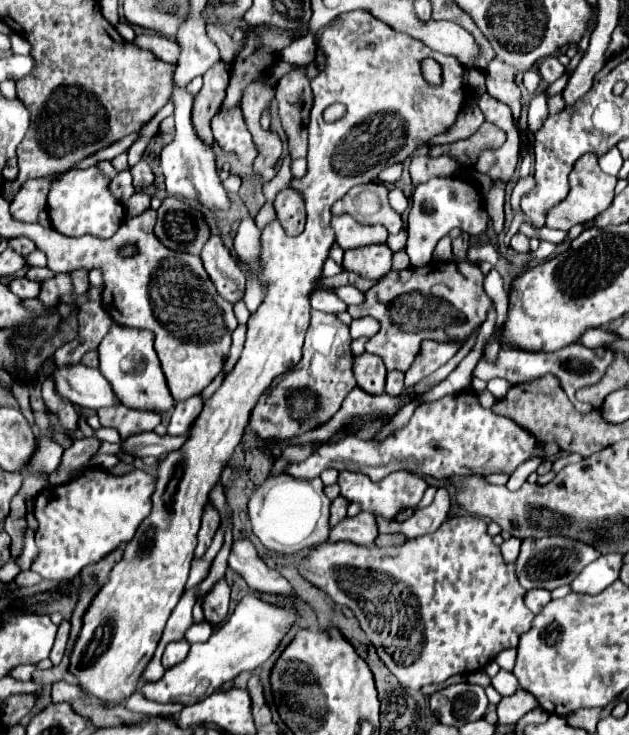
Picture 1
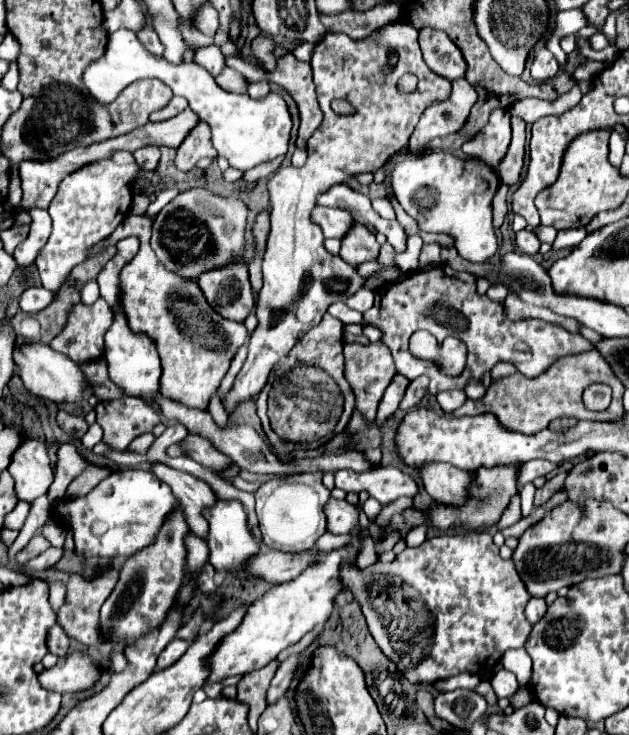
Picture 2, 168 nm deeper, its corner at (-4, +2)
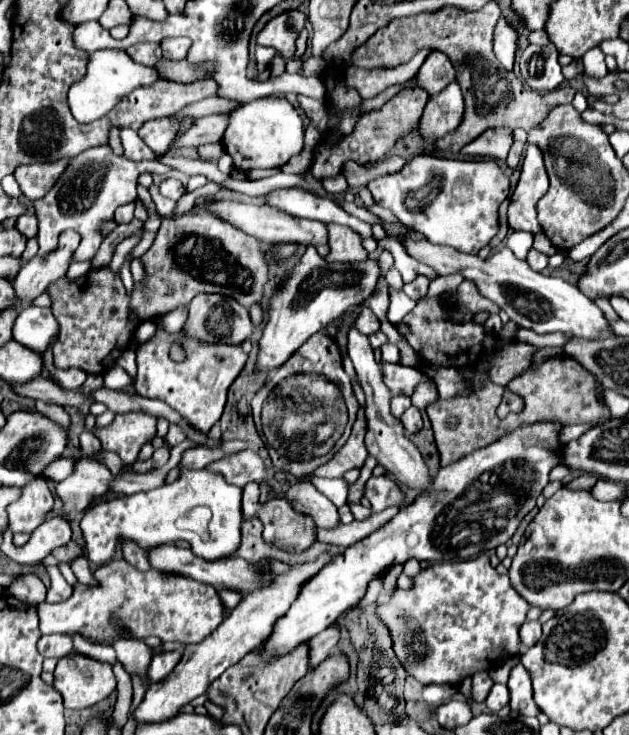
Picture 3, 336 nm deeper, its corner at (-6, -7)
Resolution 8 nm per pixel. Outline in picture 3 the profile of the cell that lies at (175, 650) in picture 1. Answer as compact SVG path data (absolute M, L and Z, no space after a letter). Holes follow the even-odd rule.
M176 651L154 655L152 661L150 661L150 667L148 667L148 679L150 679L150 683L162 681L168 673L172 673L172 669L178 665L180 657L182 657L182 655L176 653Z

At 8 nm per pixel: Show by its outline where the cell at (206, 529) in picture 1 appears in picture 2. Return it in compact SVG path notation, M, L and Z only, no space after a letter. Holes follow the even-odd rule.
M158 462L152 472L162 480L166 482L172 492L176 494L176 498L180 500L180 506L184 508L184 514L186 514L186 520L190 524L190 530L206 540L208 536L208 522L206 518L202 516L202 512L212 506L212 502L216 502L216 492L200 478L194 478L186 472L180 472L180 470L174 470L162 462Z

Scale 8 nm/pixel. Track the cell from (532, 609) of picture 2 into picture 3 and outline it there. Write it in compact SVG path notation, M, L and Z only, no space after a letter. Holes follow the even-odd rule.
M526 621L520 629L520 639L522 639L522 645L524 649L532 647L534 643L538 643L538 639L542 637L542 625L540 621Z

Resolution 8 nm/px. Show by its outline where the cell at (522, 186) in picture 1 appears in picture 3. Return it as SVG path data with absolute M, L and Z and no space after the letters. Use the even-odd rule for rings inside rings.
M516 231L509 235L507 246L517 258L525 260L528 251L532 248L533 240L533 234L525 231Z

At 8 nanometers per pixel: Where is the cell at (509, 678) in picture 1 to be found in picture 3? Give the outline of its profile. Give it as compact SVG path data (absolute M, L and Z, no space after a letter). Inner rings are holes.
M494 685L486 697L486 707L492 711L492 713L498 713L504 705L508 705L510 701L510 693L508 693L508 687L506 685Z

